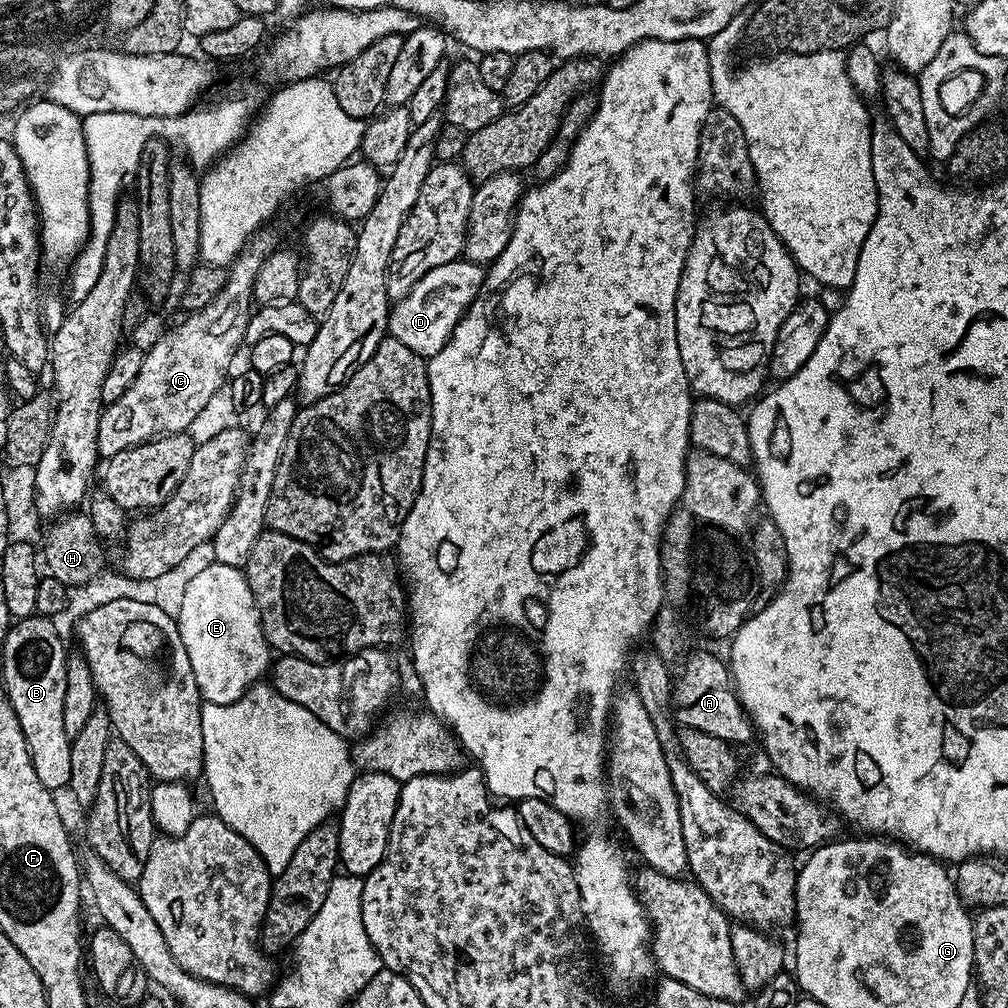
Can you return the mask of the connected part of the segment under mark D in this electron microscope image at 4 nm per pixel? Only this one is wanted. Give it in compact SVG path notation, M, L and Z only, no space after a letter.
M463 258L446 262L446 266L434 266L405 296L391 305L387 335L398 338L398 342L410 346L419 356L430 358L438 354L480 292L485 275L485 265Z

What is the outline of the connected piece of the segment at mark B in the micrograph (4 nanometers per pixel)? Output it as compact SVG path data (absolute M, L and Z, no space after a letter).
M28 616L24 620L16 620L15 623L9 627L6 638L2 642L4 648L4 684L2 684L3 691L7 692L10 702L14 706L14 714L18 714L18 722L22 726L22 734L26 738L26 746L30 750L30 762L34 762L34 770L38 773L38 779L42 781L42 786L53 790L67 789L70 782L70 746L71 739L66 734L66 729L62 726L62 698L66 698L66 666L68 665L68 656L64 652L64 640L60 629L56 628L53 621L46 616Z

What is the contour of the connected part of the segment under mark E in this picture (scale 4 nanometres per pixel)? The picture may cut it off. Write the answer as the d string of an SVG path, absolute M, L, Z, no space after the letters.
M214 563L202 574L191 579L183 595L181 613L176 616L176 625L182 634L182 646L190 654L190 670L194 670L194 682L201 697L210 704L229 704L238 702L247 688L261 679L269 671L270 645L264 637L264 627L260 625L260 611L256 609L256 599L248 585L243 571L234 566Z

